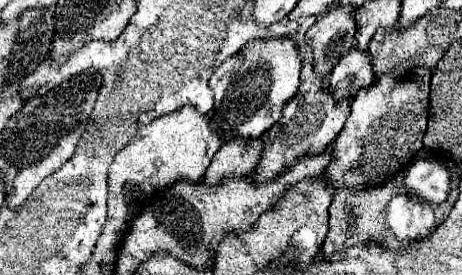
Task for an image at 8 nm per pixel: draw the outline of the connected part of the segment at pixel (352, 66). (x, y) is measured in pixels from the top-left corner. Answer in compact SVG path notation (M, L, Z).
M352 47L348 55L344 55L336 63L330 75L330 91L336 91L336 95L354 97L354 93L360 91L360 87L368 87L372 79L374 79L374 71L372 71L370 53Z

